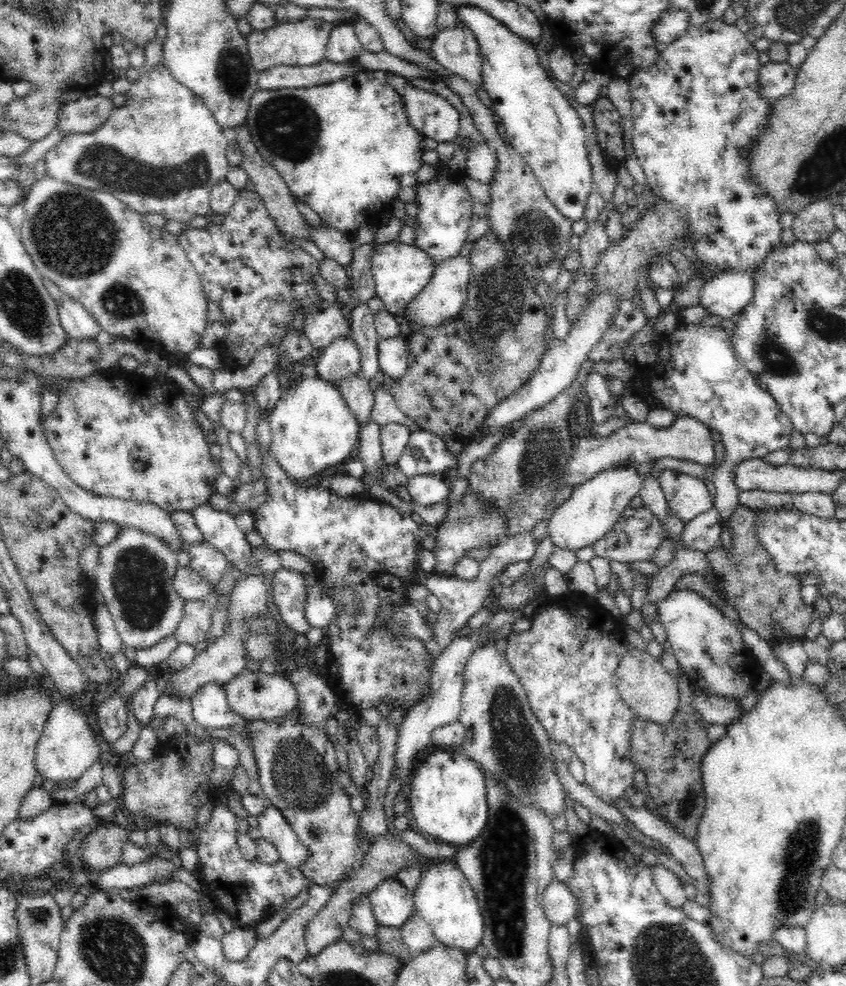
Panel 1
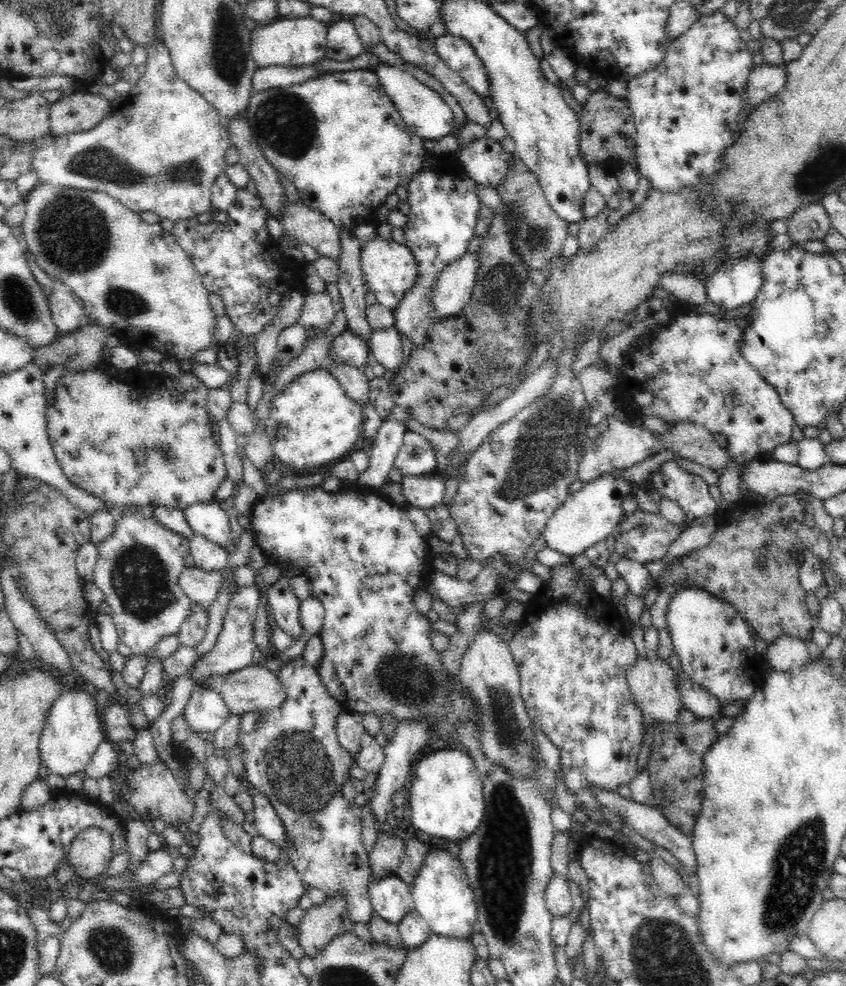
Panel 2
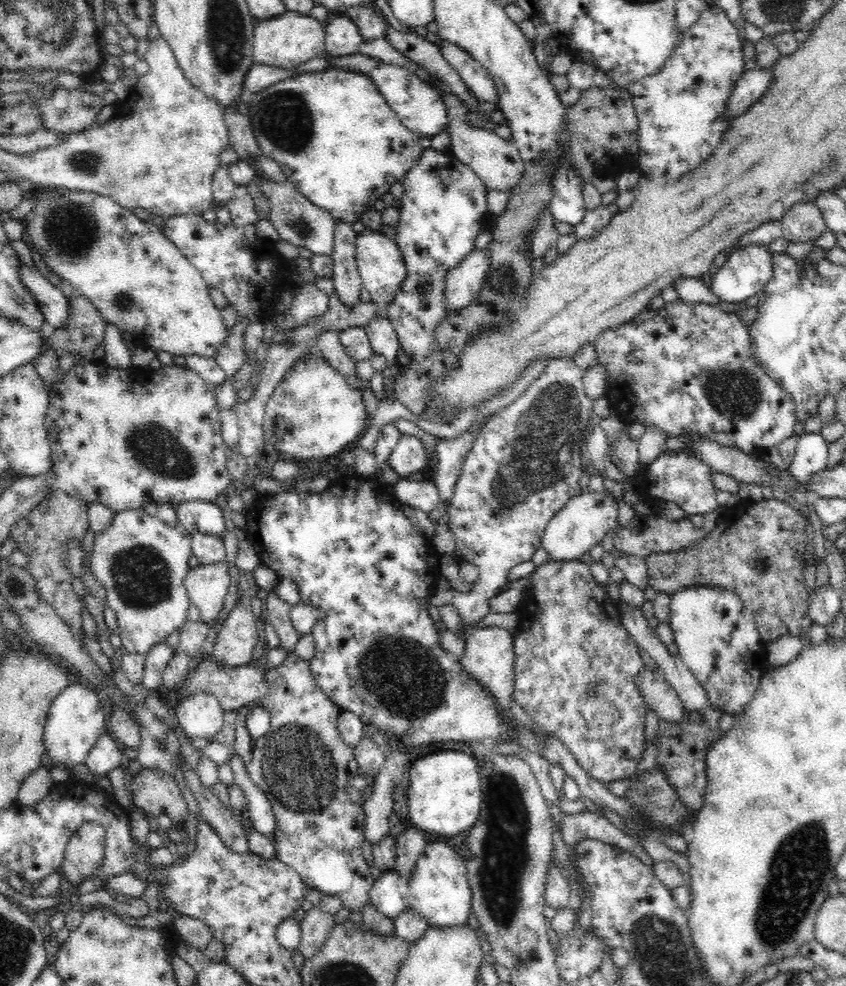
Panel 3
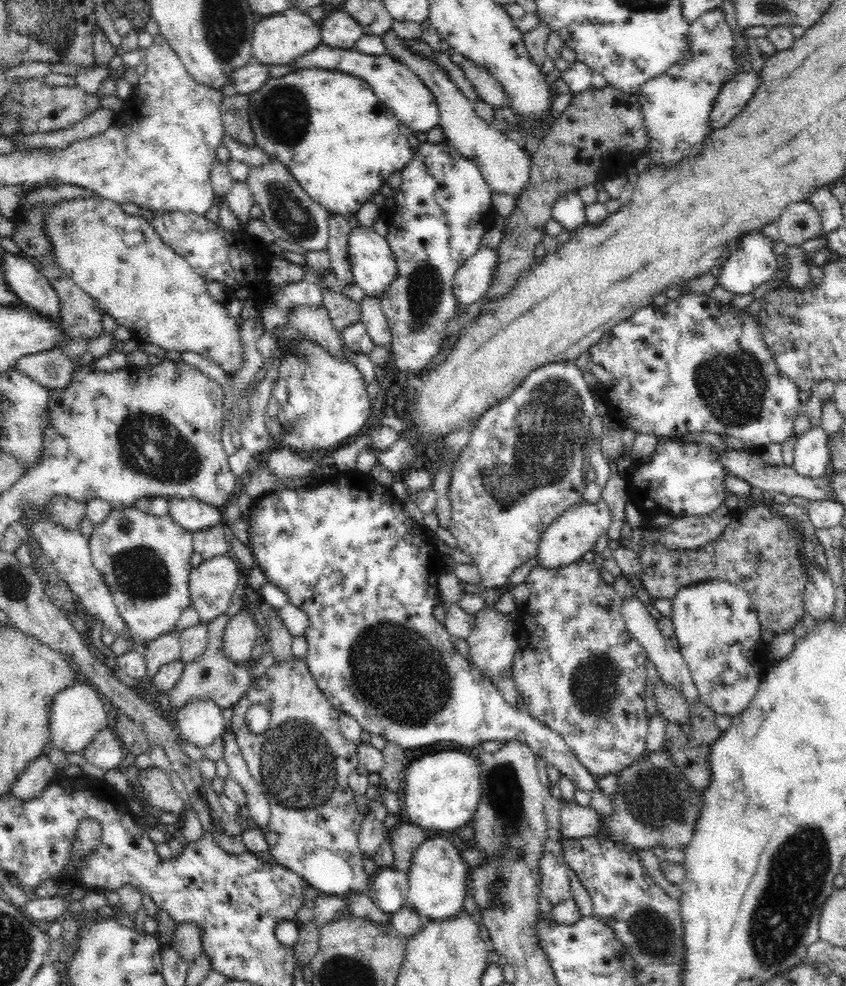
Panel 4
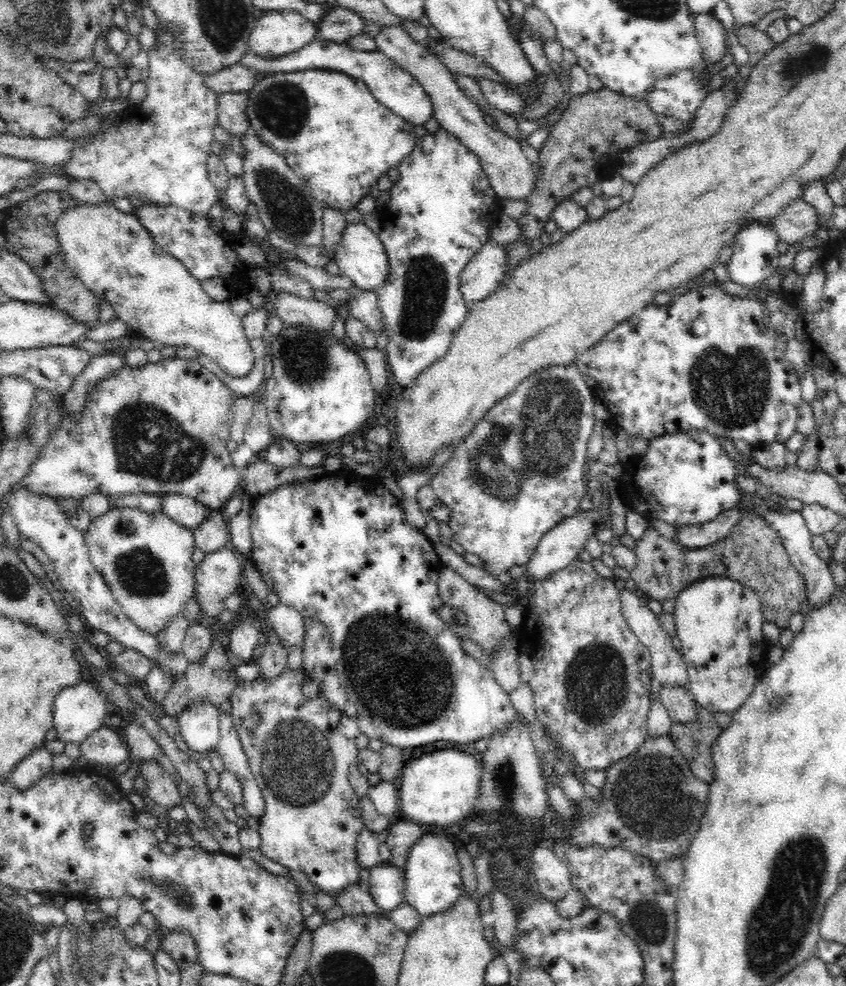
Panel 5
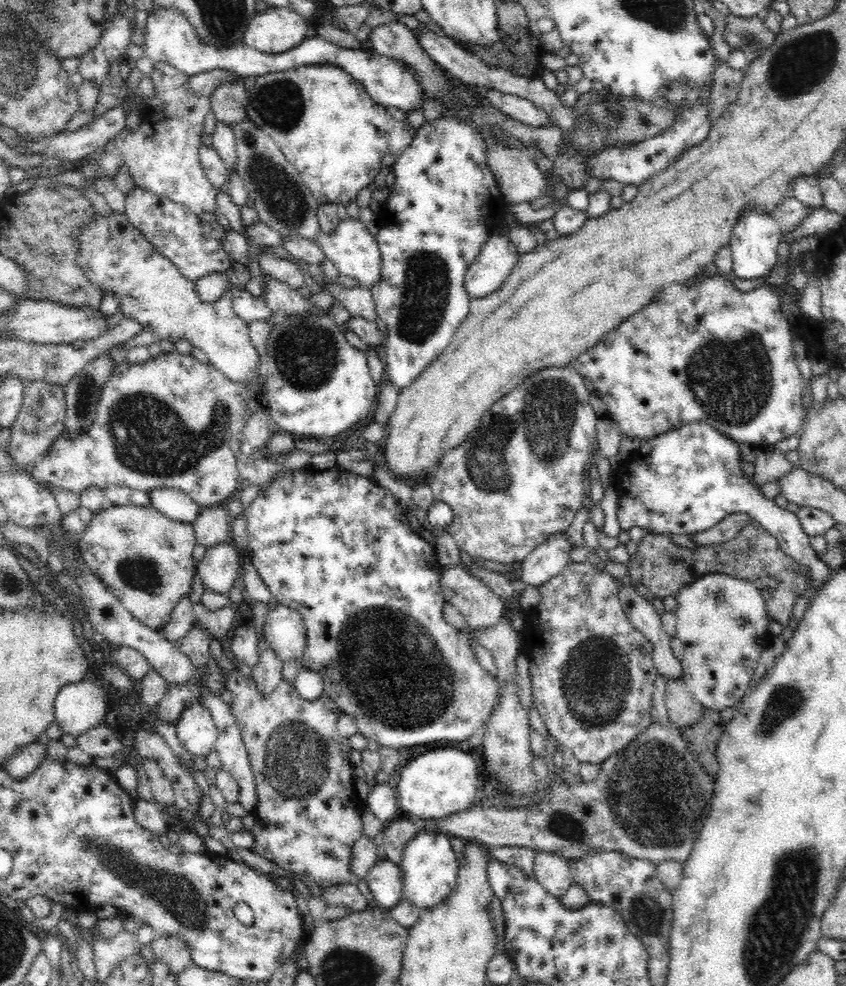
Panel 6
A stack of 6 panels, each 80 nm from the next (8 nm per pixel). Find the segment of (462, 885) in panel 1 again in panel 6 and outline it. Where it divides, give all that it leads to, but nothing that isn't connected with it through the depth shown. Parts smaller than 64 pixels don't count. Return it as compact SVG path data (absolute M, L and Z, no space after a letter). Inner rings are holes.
M421 828L418 834L408 842L399 862L403 870L402 899L406 899L420 910L441 903L455 887L458 872L458 854L450 845L450 835Z

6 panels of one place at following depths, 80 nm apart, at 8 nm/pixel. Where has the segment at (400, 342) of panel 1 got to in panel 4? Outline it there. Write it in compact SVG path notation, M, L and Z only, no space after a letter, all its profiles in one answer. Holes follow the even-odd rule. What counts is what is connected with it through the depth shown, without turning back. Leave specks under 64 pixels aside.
M365 295L359 303L362 311L362 323L365 325L368 335L372 337L375 346L386 346L389 351L392 333L390 333L386 316L382 313L379 299Z

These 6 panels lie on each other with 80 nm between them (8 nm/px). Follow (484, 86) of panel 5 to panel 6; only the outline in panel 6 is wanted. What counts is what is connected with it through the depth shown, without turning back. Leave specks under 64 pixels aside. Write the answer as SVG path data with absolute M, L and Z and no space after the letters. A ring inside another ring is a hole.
M486 87L483 90L488 101L506 115L535 127L546 127L550 124L551 116L529 100L513 94L504 94L492 88Z

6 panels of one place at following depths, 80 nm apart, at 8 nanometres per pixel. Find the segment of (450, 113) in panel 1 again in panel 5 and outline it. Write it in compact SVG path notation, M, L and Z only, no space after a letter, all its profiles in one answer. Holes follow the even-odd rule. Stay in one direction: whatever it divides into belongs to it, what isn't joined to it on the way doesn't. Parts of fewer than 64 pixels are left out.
M318 39L309 42L304 48L292 54L278 58L264 57L248 49L238 60L238 66L253 68L257 74L270 74L280 72L296 72L308 69L330 69L340 71L352 78L365 82L368 90L374 98L387 106L392 112L402 116L410 124L423 125L429 122L433 115L433 104L426 94L423 86L401 66L390 60L381 52L366 52L354 50L345 44L340 44L330 40Z

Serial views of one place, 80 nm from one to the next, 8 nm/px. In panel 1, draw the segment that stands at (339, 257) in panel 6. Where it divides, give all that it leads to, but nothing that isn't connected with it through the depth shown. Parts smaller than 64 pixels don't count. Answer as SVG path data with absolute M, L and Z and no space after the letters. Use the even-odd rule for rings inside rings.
M389 241L378 246L370 258L370 270L375 282L375 296L384 303L390 314L400 317L409 302L422 292L422 289L433 277L434 269L438 268L420 248L398 242Z

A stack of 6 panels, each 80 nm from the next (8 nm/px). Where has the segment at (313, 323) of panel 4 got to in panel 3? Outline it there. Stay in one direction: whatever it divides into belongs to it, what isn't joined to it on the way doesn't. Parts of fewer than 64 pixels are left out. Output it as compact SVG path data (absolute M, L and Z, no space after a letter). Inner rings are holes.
M328 330L328 332L322 332L315 342L315 349L321 353L321 355L330 364L334 365L342 375L346 376L350 387L356 387L356 389L362 390L365 383L357 377L354 360L348 356L348 353L342 348L340 343L339 332L334 330Z

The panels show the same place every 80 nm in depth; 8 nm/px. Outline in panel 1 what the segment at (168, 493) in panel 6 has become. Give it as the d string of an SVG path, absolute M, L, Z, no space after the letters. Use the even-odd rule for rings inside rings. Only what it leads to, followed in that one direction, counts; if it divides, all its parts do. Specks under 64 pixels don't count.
M206 504L191 510L199 532L206 542L226 555L226 560L235 566L238 573L266 578L266 574L254 567L254 550L246 541L241 529L236 526L234 516Z

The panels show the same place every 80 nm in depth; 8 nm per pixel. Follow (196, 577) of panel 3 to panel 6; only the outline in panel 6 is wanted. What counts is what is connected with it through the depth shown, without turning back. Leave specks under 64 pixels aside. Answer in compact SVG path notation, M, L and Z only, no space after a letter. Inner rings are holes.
M230 541L207 548L204 557L196 565L204 590L209 588L227 594L236 580L241 560L241 553Z

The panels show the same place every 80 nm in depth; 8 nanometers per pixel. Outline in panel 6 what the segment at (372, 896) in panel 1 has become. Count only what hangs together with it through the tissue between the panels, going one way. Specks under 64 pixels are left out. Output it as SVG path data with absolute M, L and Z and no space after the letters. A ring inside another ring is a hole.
M390 859L374 863L365 880L380 908L390 910L401 901L403 870Z

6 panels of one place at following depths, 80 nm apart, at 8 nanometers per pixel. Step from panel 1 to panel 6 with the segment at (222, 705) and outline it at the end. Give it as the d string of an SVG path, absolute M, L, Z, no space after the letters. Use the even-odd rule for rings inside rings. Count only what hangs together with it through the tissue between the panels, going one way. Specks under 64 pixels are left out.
M203 704L188 706L175 724L180 744L191 755L208 756L215 750L218 730L210 711Z

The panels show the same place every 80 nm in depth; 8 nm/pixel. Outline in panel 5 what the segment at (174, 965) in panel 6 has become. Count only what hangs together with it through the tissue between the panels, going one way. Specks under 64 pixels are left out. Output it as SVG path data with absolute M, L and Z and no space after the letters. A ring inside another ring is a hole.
M183 930L167 933L160 944L159 950L168 953L168 956L178 965L180 970L185 970L189 965L196 962L196 943L192 939L192 934Z

